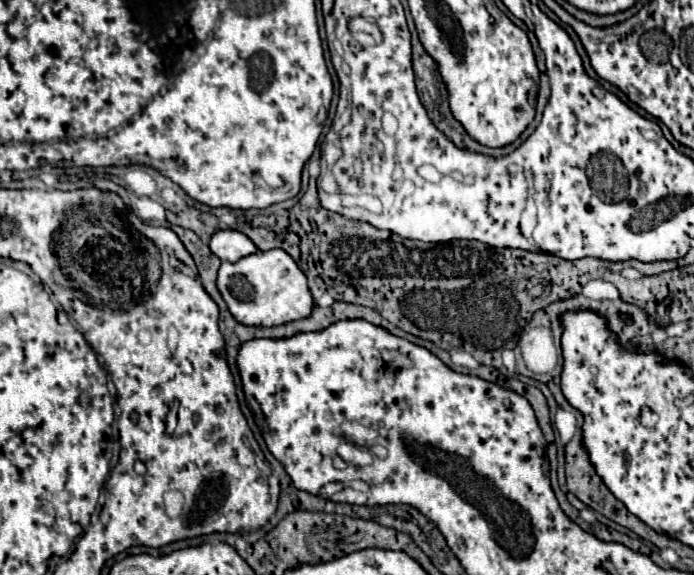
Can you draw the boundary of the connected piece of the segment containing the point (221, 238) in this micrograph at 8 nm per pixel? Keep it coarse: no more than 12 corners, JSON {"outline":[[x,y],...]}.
{"outline":[[218,230],[210,250],[224,262],[258,252],[238,230]]}

